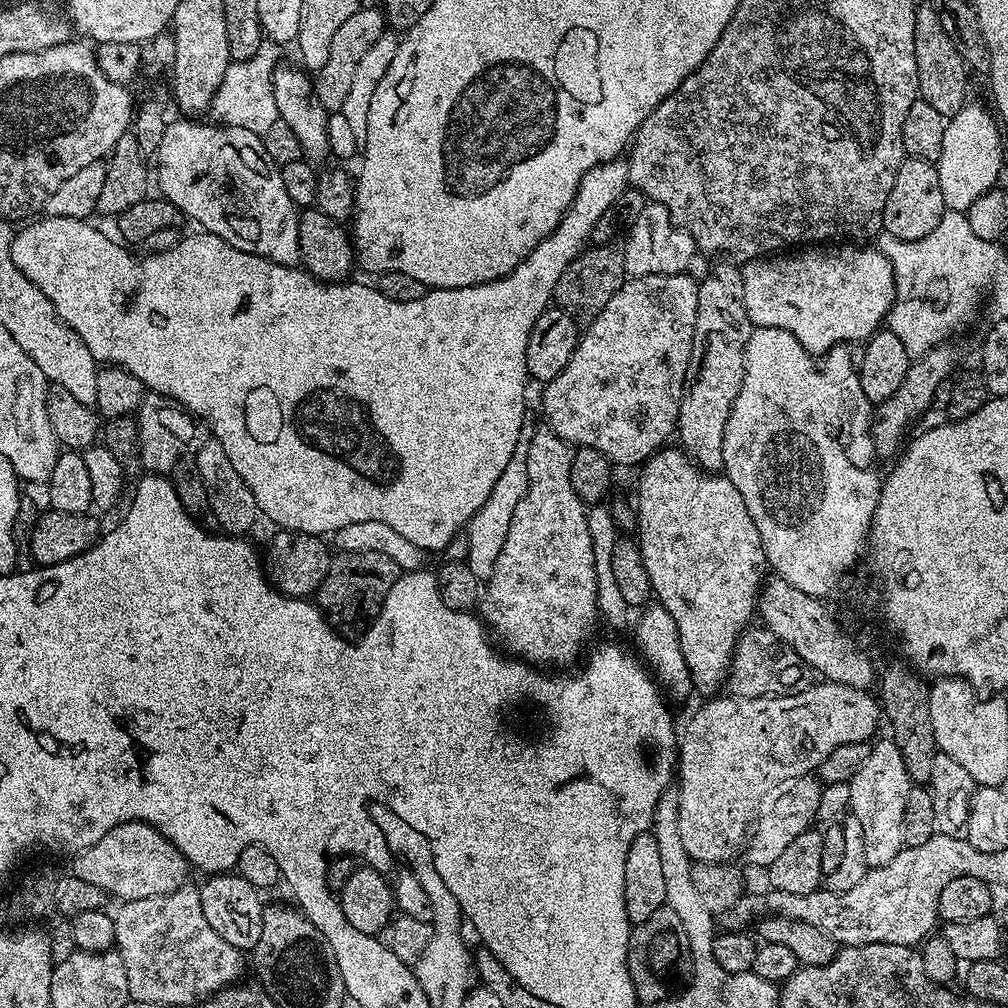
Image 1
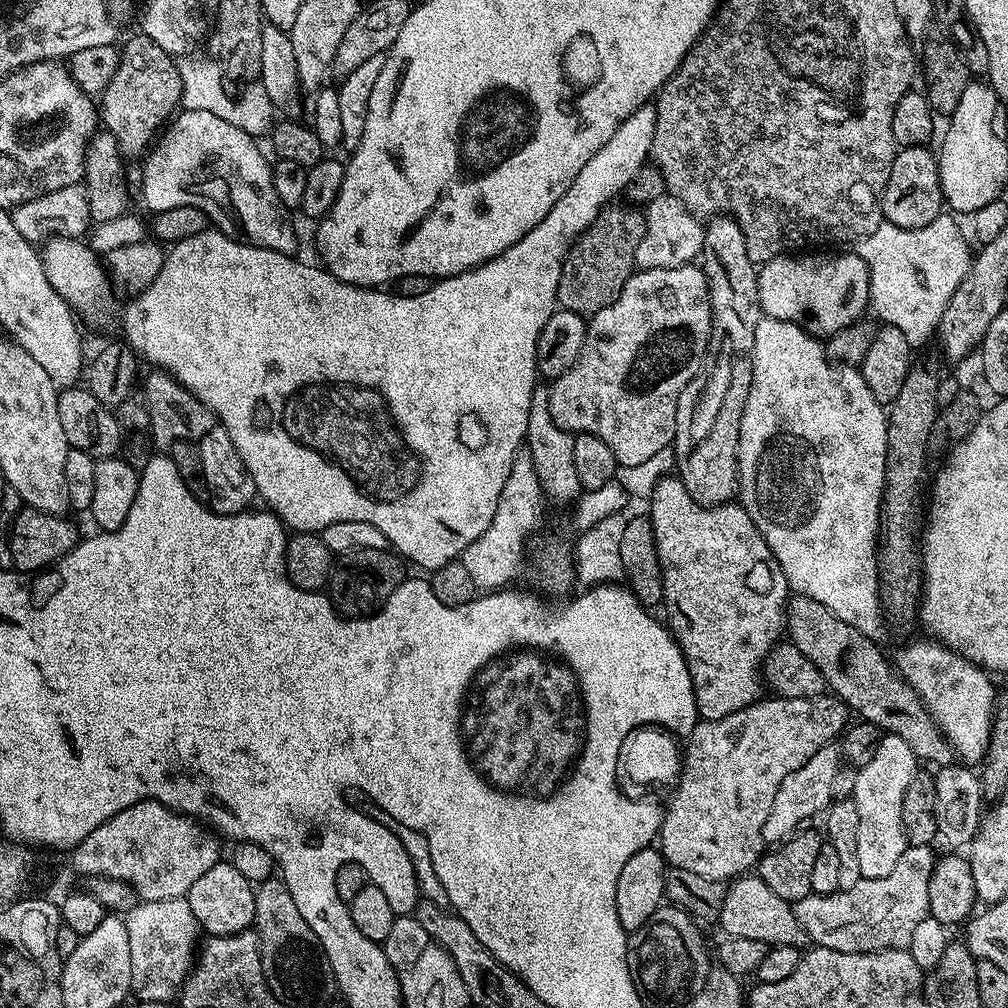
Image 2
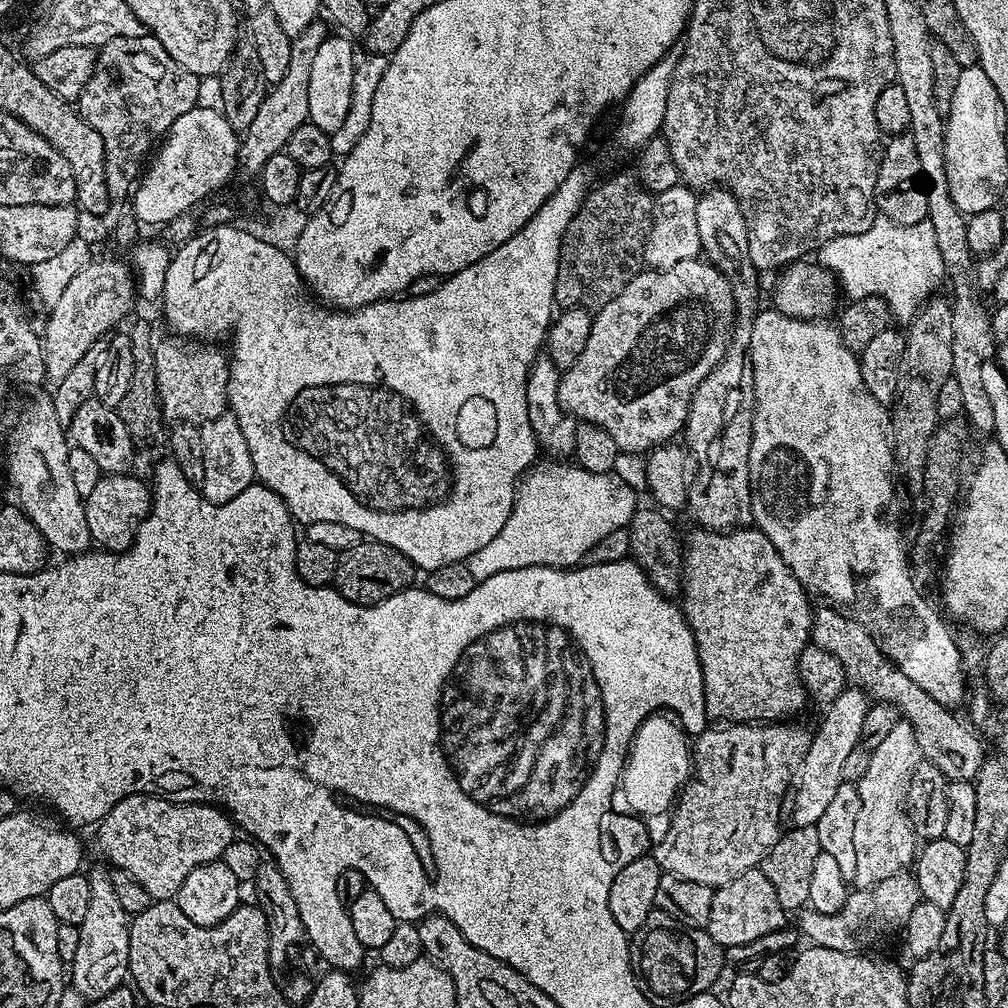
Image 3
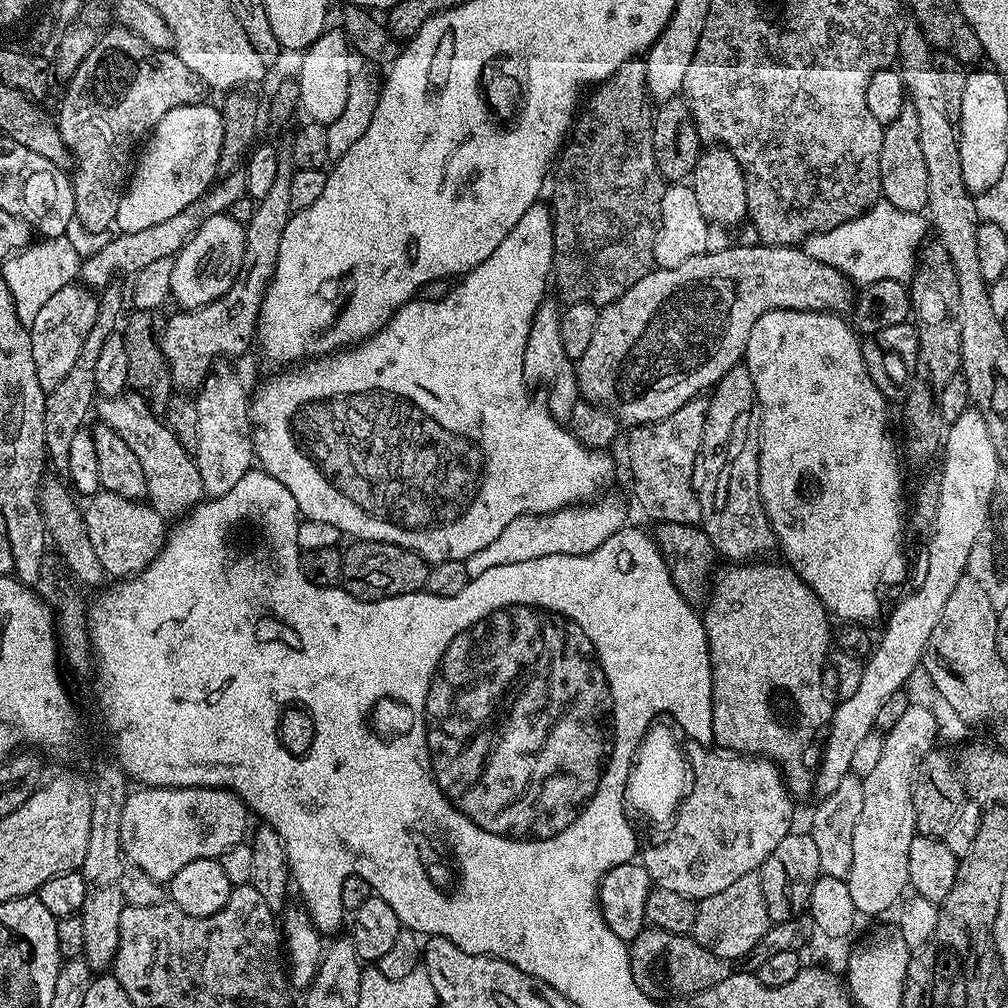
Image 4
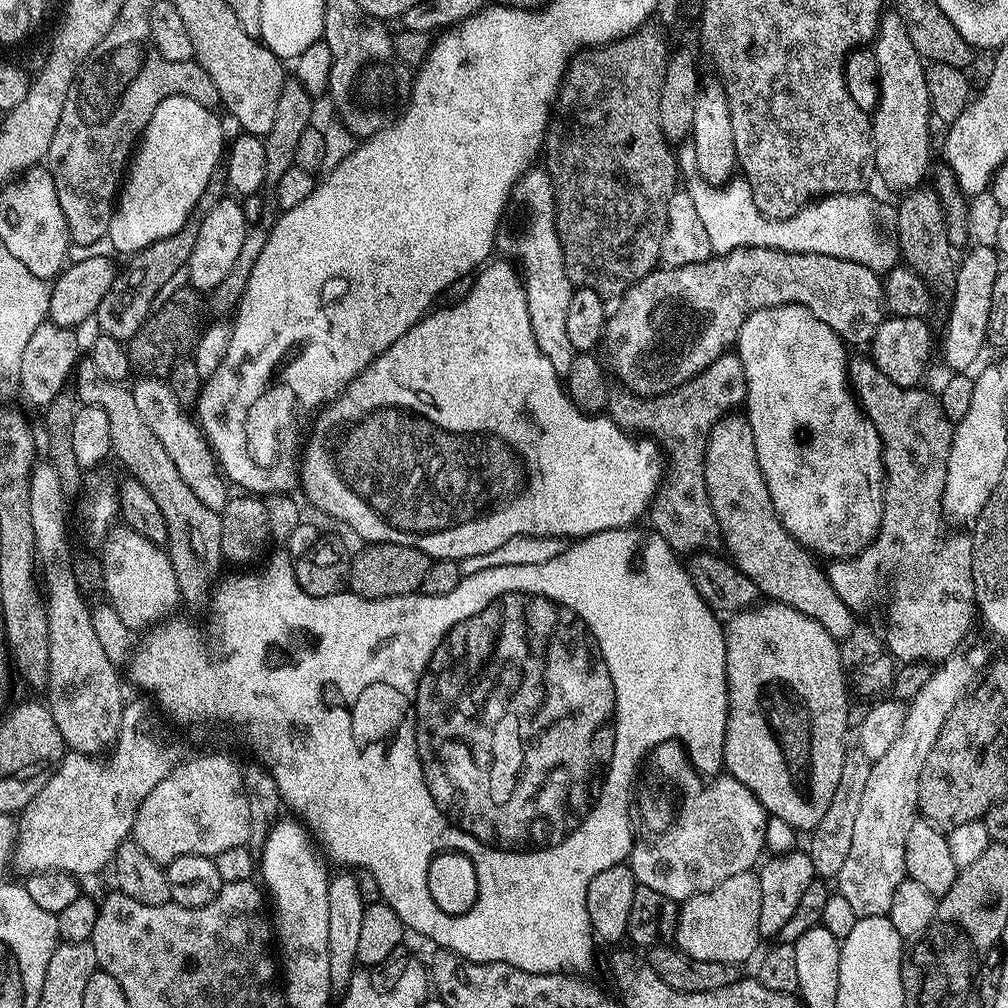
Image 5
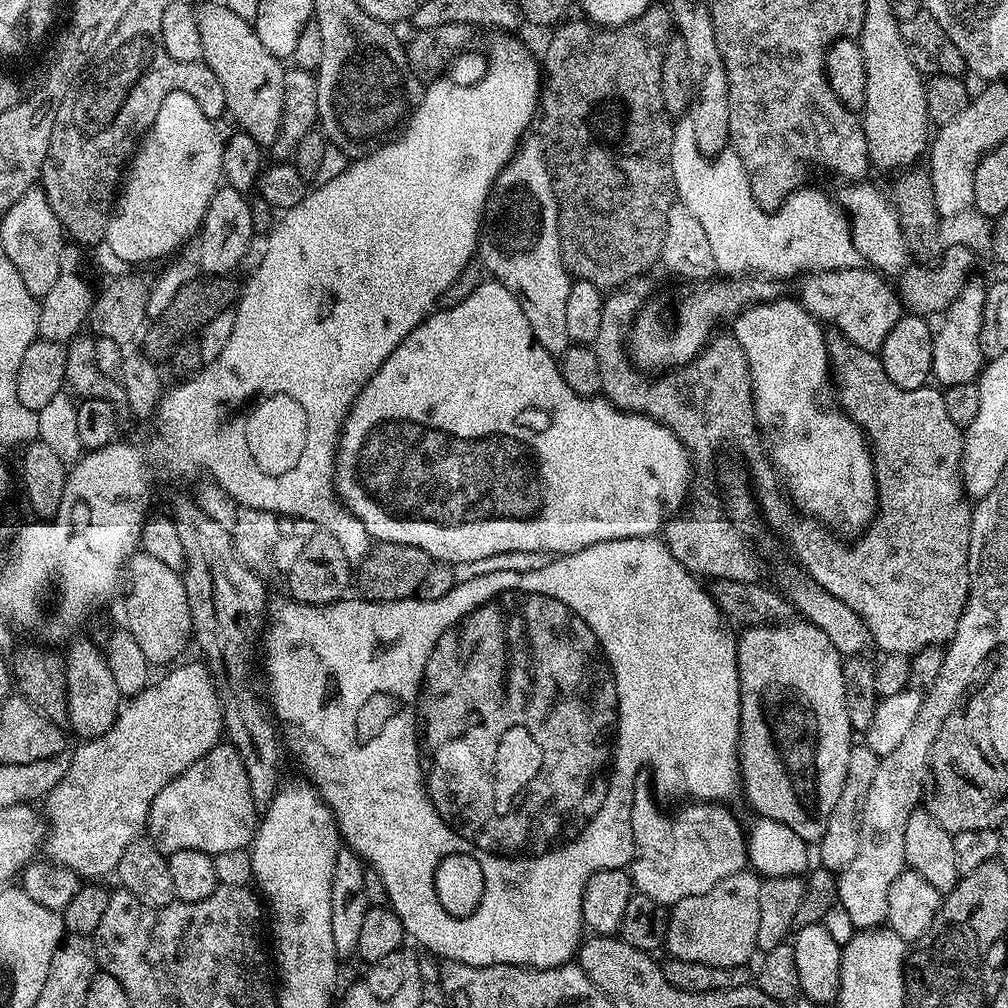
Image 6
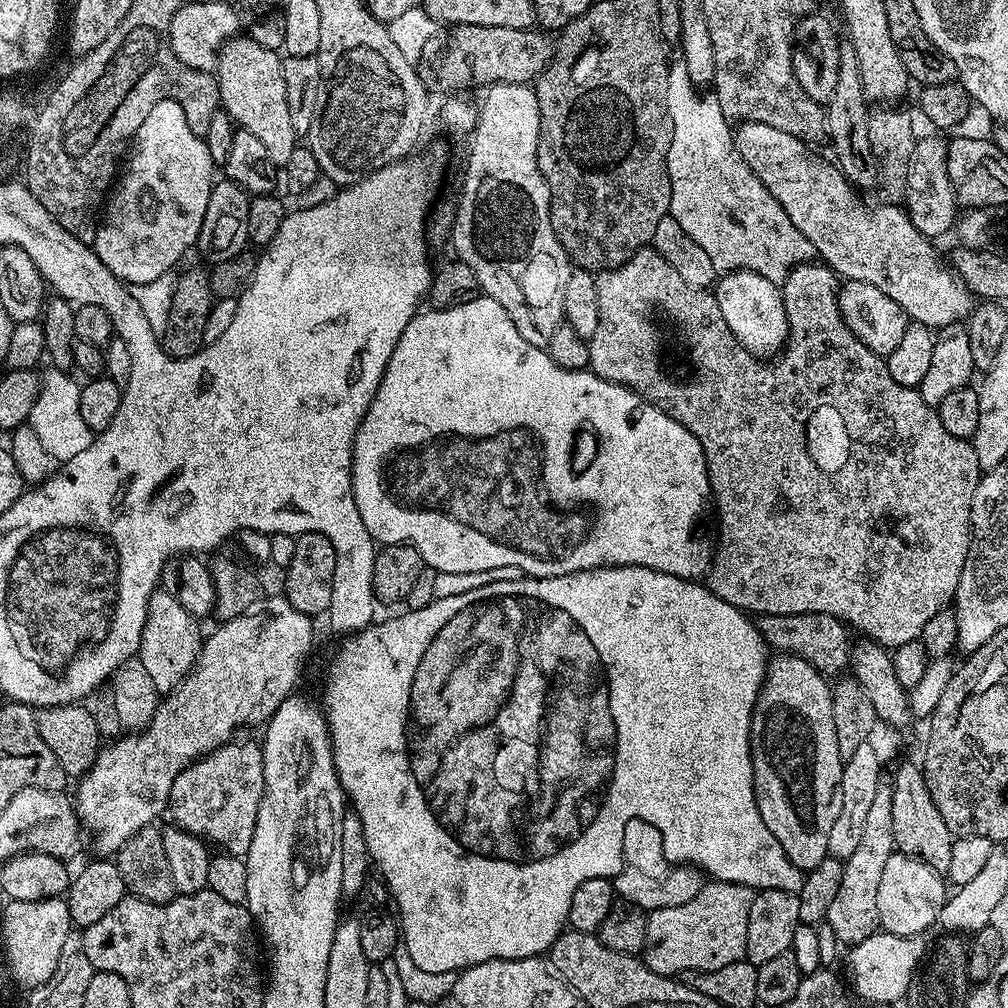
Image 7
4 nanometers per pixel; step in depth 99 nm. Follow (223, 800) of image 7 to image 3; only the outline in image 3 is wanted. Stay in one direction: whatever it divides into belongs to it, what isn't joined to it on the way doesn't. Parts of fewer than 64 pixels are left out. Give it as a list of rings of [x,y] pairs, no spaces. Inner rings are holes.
[[[136,792],[133,796],[122,798],[122,802],[118,802],[118,806],[114,806],[114,810],[110,810],[110,814],[106,814],[100,821],[95,832],[96,844],[101,854],[109,860],[107,863],[112,868],[122,868],[129,872],[135,880],[142,882],[142,886],[146,886],[146,894],[157,901],[173,899],[192,870],[221,859],[226,846],[230,846],[234,838],[234,825],[231,816],[214,804],[176,804],[163,796]]]

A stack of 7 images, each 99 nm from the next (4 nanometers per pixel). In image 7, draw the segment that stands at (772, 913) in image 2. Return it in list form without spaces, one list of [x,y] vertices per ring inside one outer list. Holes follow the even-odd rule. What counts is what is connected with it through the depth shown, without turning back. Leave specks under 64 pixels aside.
[[[713,879],[690,902],[651,909],[642,953],[644,965],[654,970],[654,974],[675,977],[686,971],[722,970],[730,962],[745,959],[746,926],[750,922],[753,895],[753,889],[747,884]]]

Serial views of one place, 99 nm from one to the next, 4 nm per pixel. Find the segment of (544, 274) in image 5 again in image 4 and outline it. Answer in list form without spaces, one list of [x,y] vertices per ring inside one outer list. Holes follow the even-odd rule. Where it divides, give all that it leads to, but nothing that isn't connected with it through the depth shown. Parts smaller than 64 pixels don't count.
[[[545,302],[534,314],[532,325],[526,338],[524,351],[524,378],[529,382],[538,383],[544,387],[548,412],[555,420],[571,421],[572,411],[581,395],[580,383],[576,380],[576,365],[566,354],[562,346],[562,326],[560,325],[559,307],[555,308],[551,302]]]

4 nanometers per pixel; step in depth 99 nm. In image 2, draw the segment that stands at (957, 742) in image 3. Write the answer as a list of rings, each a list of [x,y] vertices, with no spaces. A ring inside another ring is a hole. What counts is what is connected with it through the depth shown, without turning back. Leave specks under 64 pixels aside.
[[[793,595],[786,605],[786,636],[822,674],[825,685],[861,721],[877,724],[885,733],[902,738],[914,750],[917,761],[929,760],[935,766],[953,763],[954,749],[936,725],[924,701],[880,653],[881,645],[836,618],[814,598]]]

